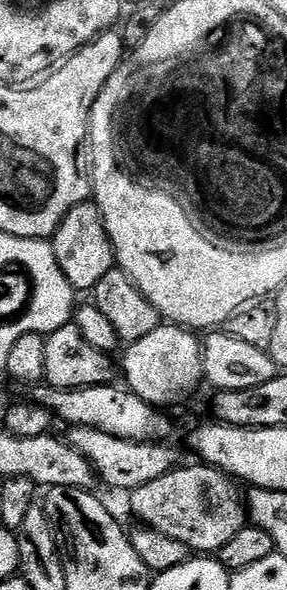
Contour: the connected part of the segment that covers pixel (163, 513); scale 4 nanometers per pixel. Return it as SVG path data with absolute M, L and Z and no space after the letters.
M194 464L170 470L165 476L157 476L157 480L149 480L149 484L141 484L136 490L130 491L131 510L139 517L142 525L161 532L165 536L173 536L173 540L181 540L192 552L218 552L241 528L248 525L249 515L244 495L239 494L240 487L228 475L206 464Z

